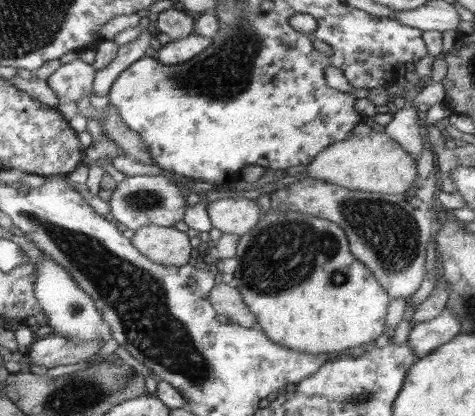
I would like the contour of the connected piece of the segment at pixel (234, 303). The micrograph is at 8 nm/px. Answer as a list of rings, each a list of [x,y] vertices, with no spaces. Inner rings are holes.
[[[217,283],[209,293],[209,298],[220,316],[229,318],[231,322],[243,327],[258,328],[258,319],[243,301],[239,290],[228,283]]]

